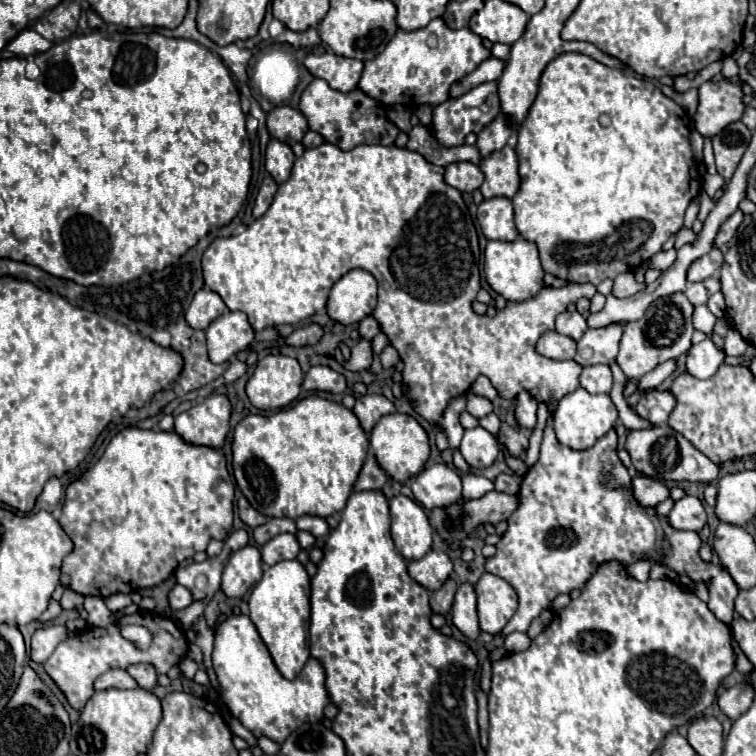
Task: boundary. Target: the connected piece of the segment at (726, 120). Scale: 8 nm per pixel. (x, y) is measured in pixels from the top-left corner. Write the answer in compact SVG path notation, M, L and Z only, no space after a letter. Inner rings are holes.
M708 80L700 86L698 94L700 106L694 116L694 128L702 136L716 136L720 130L740 120L744 114L744 104L740 102L742 90L728 80Z

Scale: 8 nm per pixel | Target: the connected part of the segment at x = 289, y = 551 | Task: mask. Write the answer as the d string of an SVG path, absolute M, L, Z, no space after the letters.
M280 534L262 546L262 560L268 566L272 566L272 564L278 564L280 560L294 560L298 552L300 552L300 546L298 546L296 536Z

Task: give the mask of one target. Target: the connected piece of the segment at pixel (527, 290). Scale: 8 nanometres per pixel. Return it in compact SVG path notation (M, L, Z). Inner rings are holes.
M490 240L486 244L486 262L484 262L484 276L486 282L492 286L492 290L500 296L504 296L508 302L524 302L532 296L536 296L544 288L544 270L540 266L540 256L536 244L528 240L516 240L516 242L500 242Z

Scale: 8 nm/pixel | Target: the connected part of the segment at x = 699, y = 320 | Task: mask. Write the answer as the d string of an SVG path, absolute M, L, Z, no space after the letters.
M696 306L692 320L694 320L694 328L696 328L696 330L702 330L704 334L710 334L712 328L714 328L716 316L714 316L706 306Z

